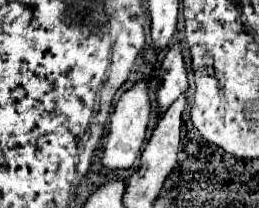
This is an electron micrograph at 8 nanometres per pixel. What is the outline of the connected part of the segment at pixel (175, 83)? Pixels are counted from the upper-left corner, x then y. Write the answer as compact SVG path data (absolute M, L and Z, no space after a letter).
M174 44L162 66L160 66L160 86L156 90L156 102L158 102L158 118L172 106L172 102L188 88L188 72L184 66L184 58L180 52L180 46Z

